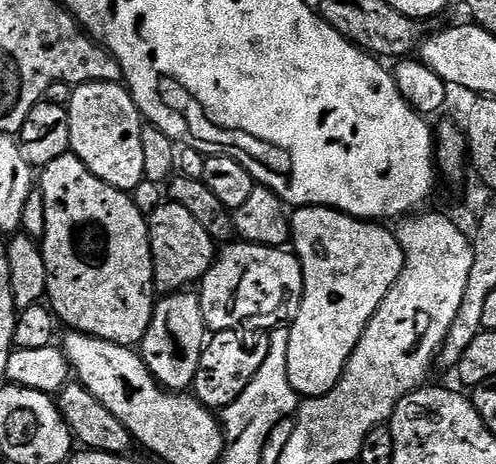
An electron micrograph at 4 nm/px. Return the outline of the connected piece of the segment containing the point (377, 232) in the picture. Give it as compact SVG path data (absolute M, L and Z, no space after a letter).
M295 208L290 217L290 243L303 271L303 297L287 333L287 373L292 393L314 398L327 395L339 384L357 342L361 342L361 334L365 334L373 314L377 314L385 294L389 294L401 274L403 251L398 235L387 229L390 227L347 216L335 208Z

